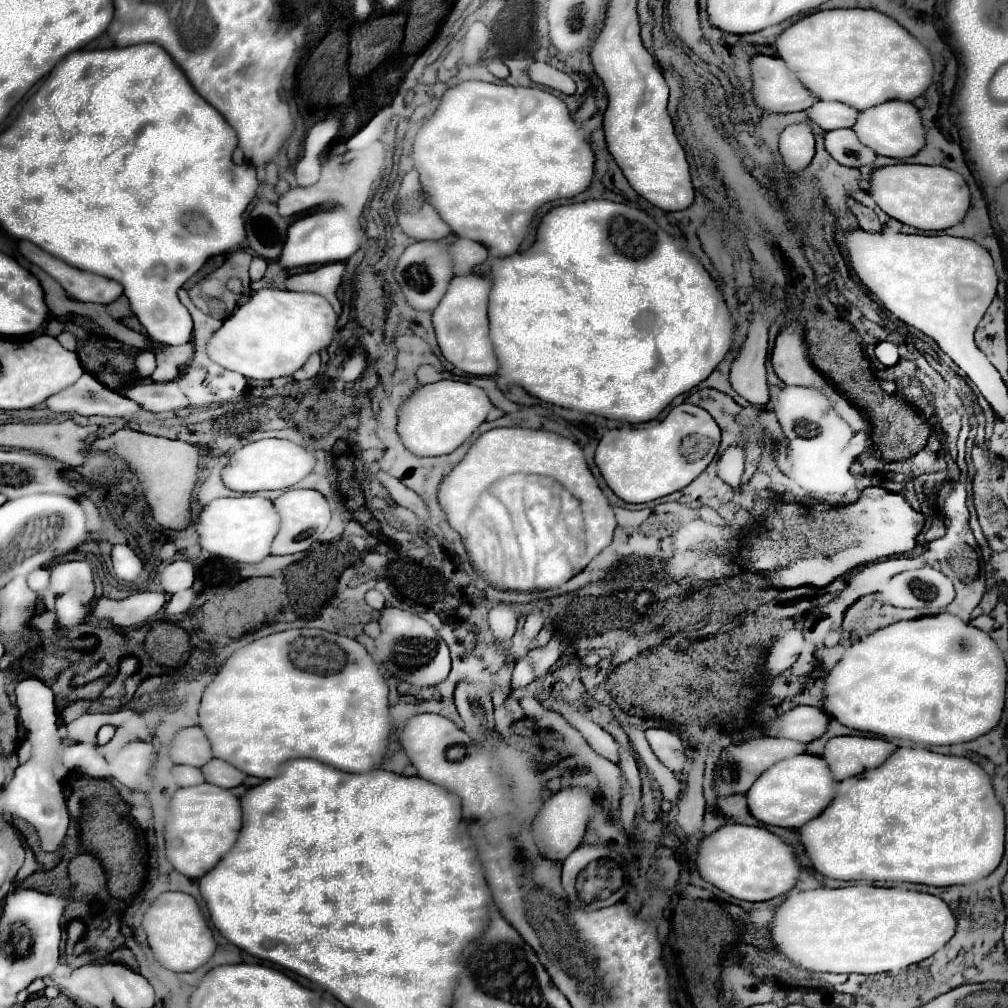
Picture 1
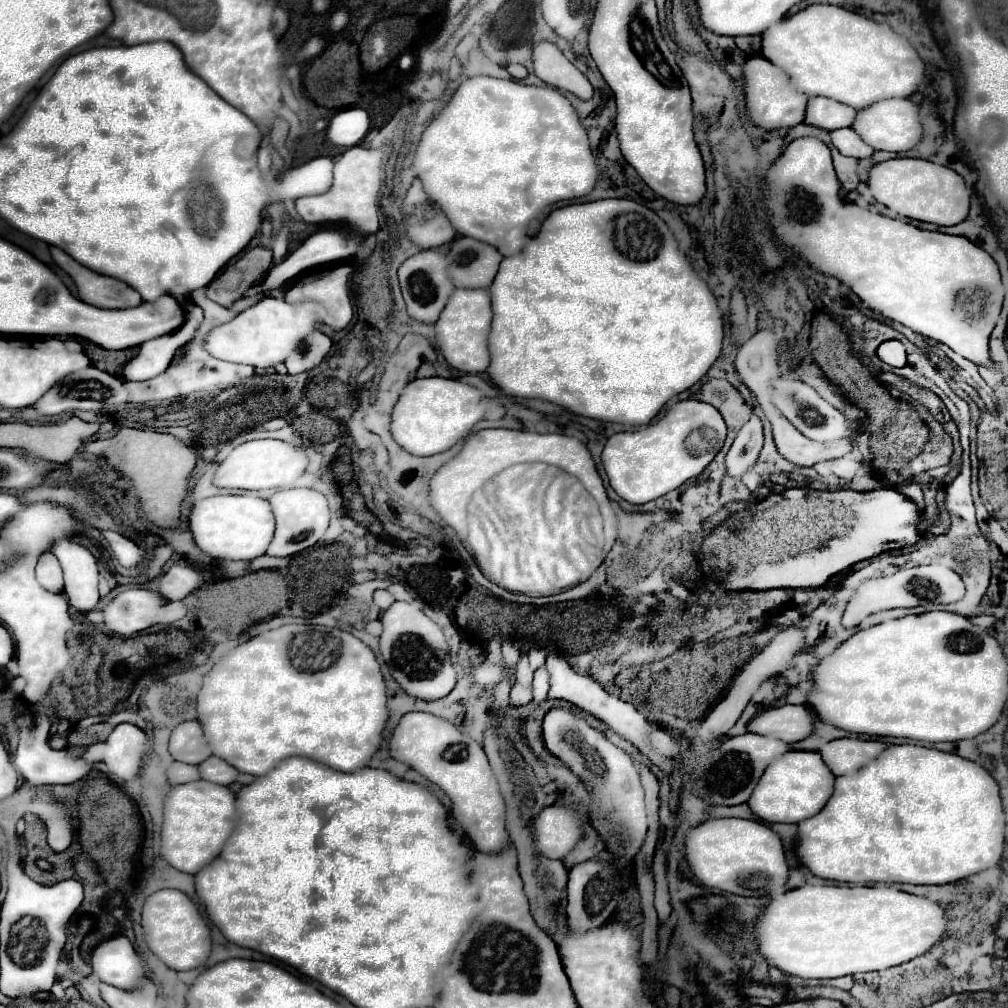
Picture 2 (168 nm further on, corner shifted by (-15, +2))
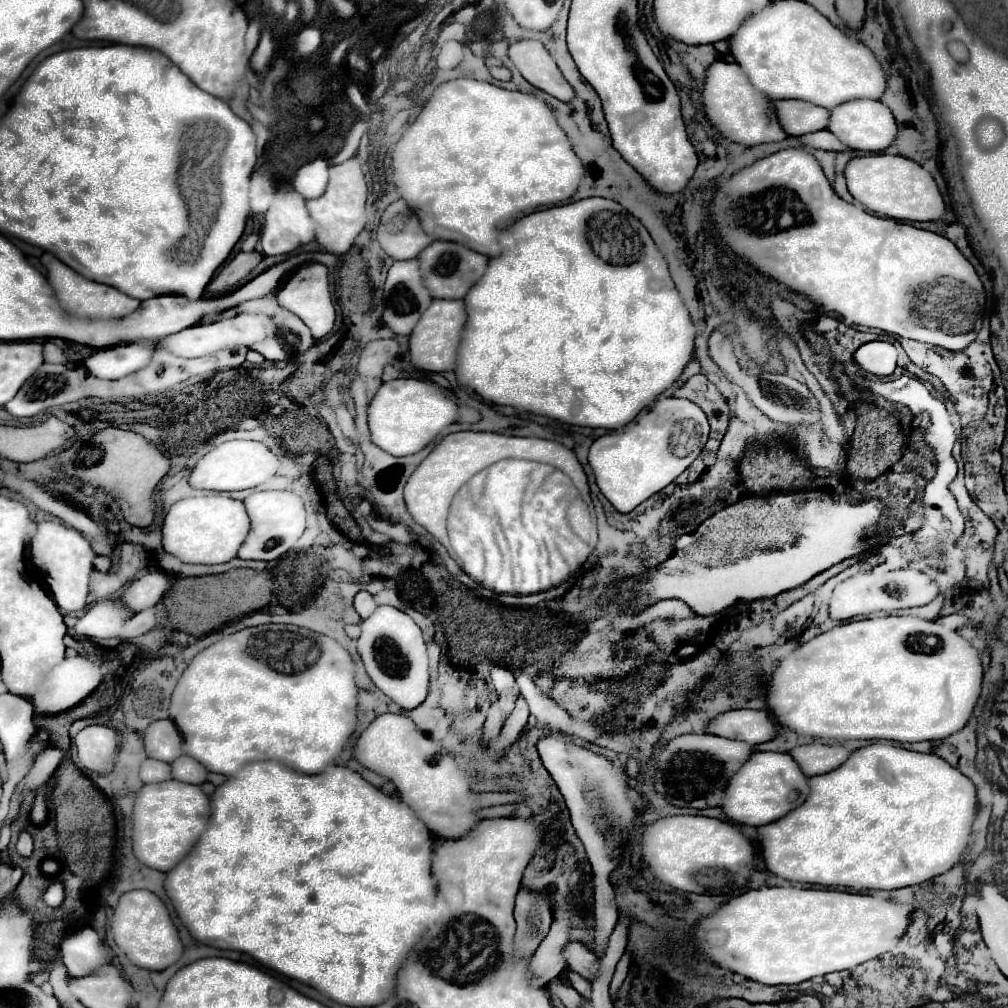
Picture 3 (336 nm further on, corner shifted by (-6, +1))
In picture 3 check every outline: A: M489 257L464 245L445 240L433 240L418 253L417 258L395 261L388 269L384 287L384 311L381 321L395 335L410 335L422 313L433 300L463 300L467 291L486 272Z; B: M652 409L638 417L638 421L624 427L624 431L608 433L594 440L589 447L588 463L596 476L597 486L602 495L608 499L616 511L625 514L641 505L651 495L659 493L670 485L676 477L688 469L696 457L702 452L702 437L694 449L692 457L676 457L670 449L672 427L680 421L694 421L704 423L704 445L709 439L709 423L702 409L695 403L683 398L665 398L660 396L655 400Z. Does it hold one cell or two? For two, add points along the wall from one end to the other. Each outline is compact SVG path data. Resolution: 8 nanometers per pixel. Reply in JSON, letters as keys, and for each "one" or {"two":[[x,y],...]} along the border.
{"A":{"two":[[417,258],[422,282],[432,300]]},"B":"one"}

